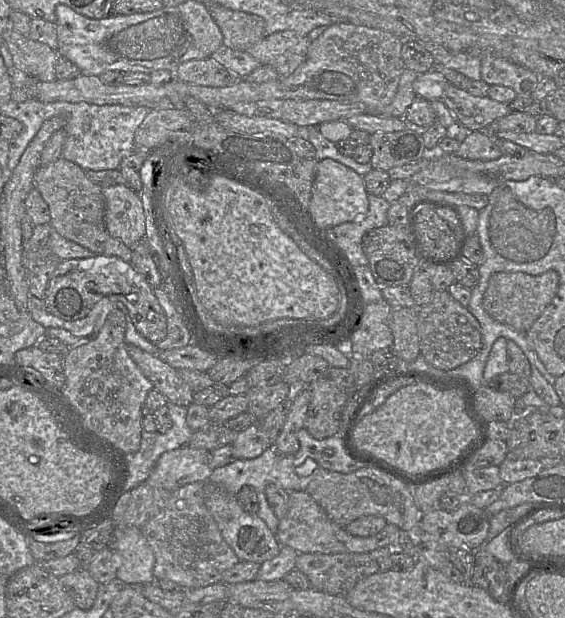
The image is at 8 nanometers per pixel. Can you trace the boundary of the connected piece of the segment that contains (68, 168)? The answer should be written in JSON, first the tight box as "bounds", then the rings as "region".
{"bounds":[34,157,132,263],"region":[[[62,157],[39,166],[34,187],[39,191],[50,211],[50,225],[63,238],[90,250],[95,255],[116,256],[130,263],[132,250],[107,232],[104,222],[103,189],[91,182],[85,171]]]}

